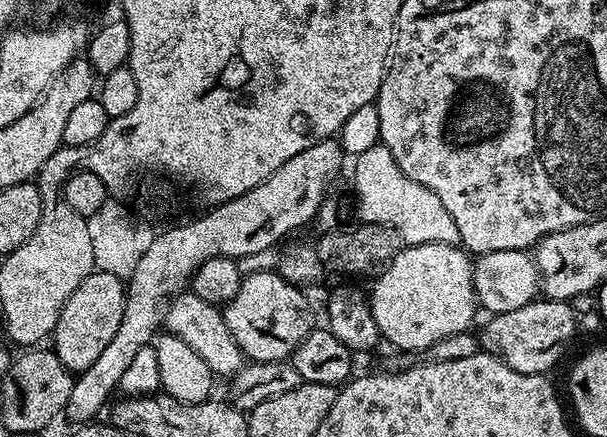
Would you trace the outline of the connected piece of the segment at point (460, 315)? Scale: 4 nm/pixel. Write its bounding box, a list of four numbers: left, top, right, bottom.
[369,244,477,354]

